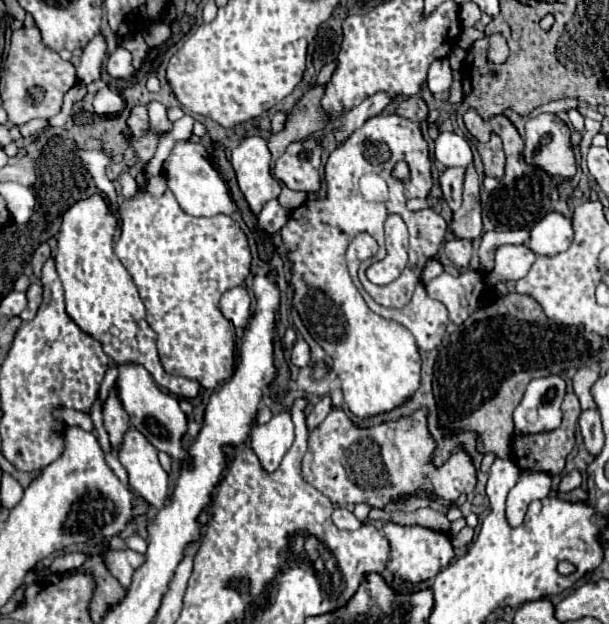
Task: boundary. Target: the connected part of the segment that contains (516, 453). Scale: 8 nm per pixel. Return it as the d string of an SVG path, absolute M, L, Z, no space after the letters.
M568 393L568 395L564 397L562 413L564 413L564 419L562 419L562 425L560 425L558 429L552 429L552 431L546 431L546 433L536 433L536 435L514 437L510 459L512 459L520 469L544 471L544 473L550 473L550 475L558 475L558 473L564 469L564 461L566 461L564 457L566 457L566 455L572 451L572 447L574 447L576 423L578 423L578 417L580 417L580 413L582 413L580 403L578 403L578 397L576 397L574 393Z

